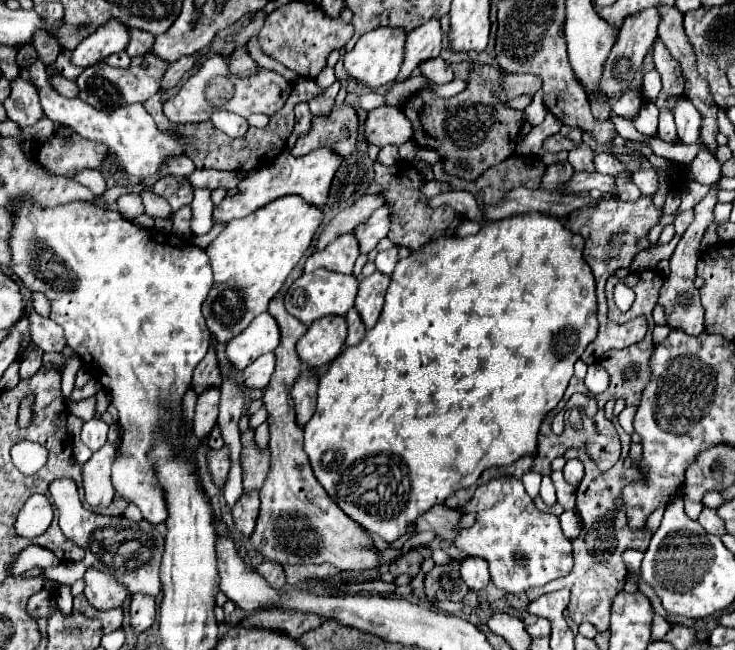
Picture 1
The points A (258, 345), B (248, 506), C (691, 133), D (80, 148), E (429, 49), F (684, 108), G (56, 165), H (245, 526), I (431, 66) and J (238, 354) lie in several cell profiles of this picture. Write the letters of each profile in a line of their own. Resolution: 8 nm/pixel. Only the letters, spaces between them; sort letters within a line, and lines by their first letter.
A J
B H
C F
D G
E
I

